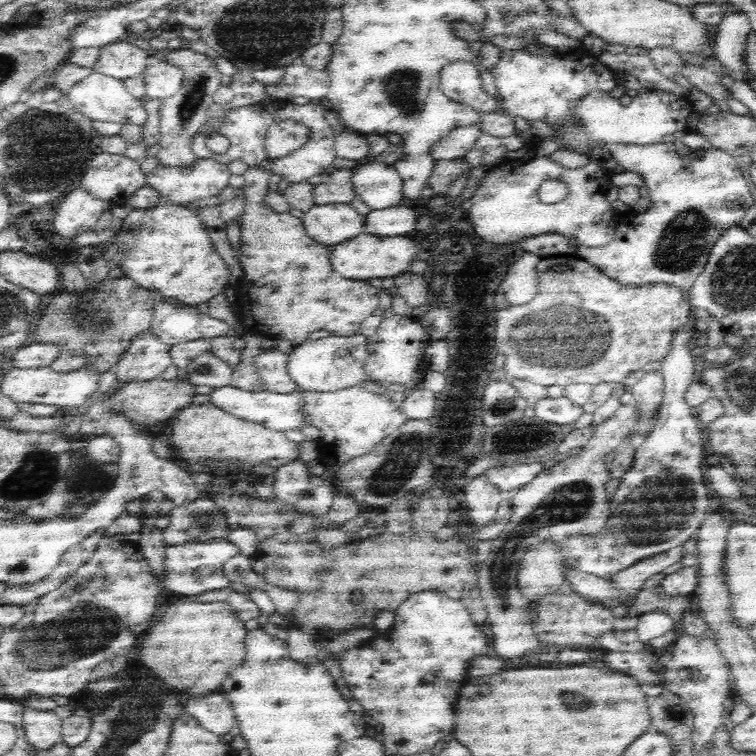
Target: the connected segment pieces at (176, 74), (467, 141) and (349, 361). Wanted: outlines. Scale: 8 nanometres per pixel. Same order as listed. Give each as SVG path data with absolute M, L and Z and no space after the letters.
M165 60L147 66L142 74L146 88L143 101L164 100L176 94L182 82L181 74L182 71L179 68L172 66Z
M480 123L456 128L448 136L444 136L440 142L436 142L433 156L435 160L464 158L474 150L482 134L484 134L484 129Z
M327 336L316 341L306 340L288 354L288 372L296 383L297 390L303 392L338 392L354 388L364 382L367 370L364 368L367 359L367 337Z

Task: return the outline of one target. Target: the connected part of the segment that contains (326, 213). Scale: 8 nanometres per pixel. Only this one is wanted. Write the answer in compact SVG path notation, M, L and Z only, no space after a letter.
M351 204L315 205L306 212L302 220L306 233L316 242L326 246L338 246L346 240L356 238L358 234L364 232L366 224L366 217L359 214Z

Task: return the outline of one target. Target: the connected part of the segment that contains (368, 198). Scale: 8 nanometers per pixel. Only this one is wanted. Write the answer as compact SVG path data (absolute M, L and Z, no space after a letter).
M366 161L354 170L354 189L370 210L384 210L408 203L402 178L395 166Z

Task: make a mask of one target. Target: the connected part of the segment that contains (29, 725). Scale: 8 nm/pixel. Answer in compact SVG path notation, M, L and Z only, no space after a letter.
M26 710L23 715L24 734L39 752L61 742L61 721L48 710Z

